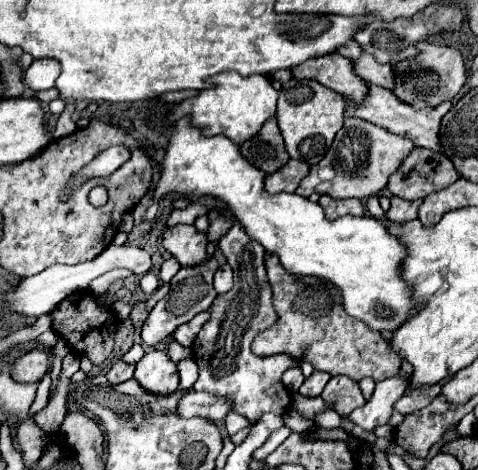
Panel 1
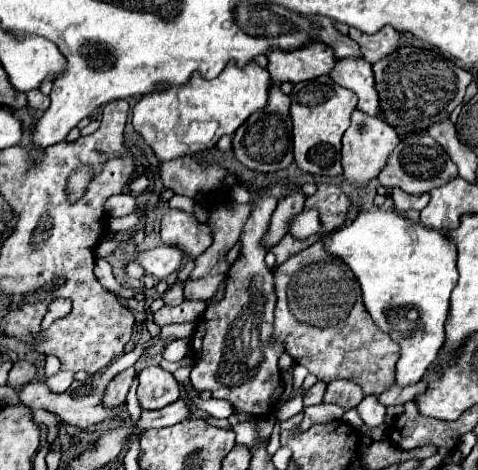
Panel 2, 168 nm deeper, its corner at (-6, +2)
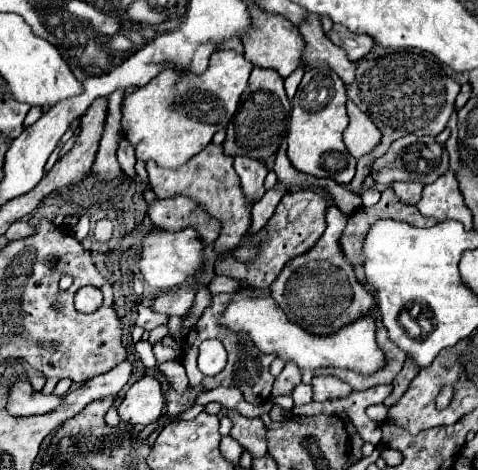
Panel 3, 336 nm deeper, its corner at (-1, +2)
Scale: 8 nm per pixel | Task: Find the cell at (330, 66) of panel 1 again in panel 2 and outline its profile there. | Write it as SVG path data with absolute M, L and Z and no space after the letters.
M310 42L310 46L286 54L282 54L282 50L270 50L266 56L270 60L268 72L276 82L296 84L302 80L312 80L322 74L330 74L336 66L334 50L324 42Z

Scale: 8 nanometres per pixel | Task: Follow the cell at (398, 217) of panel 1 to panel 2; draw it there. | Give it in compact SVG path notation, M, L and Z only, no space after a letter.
M394 188L392 190L392 200L394 200L394 208L396 212L406 212L406 210L424 210L426 204L430 202L430 194L422 194L422 196L412 196L412 194L406 194L404 190L398 190Z

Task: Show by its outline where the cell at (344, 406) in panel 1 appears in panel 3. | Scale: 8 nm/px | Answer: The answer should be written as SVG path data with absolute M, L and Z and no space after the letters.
M315 376L311 382L311 388L313 388L313 400L315 402L345 398L347 394L351 394L351 386L341 382L335 376Z

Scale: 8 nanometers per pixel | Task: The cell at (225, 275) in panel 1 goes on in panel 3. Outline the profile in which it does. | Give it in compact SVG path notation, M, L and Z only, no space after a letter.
M181 288L181 290L173 290L169 294L161 294L159 298L155 298L151 302L151 310L157 314L167 314L167 316L185 316L189 312L189 308L193 306L193 298L195 292Z

